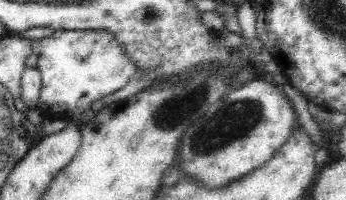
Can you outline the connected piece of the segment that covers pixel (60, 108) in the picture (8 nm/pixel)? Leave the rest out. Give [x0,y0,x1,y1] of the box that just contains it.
[31,30,137,118]

